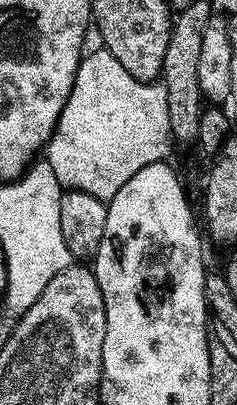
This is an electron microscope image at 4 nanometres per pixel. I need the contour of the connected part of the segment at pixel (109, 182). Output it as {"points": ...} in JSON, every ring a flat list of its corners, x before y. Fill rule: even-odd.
{"points":[[90,51,80,60,70,97,52,130,52,138,46,144,46,161,50,169,54,169,54,177,58,177,61,188,85,191,90,193,90,197,111,201,118,189,138,173,138,169,167,160,168,146,173,146,174,140,163,82,135,79,108,51]]}

